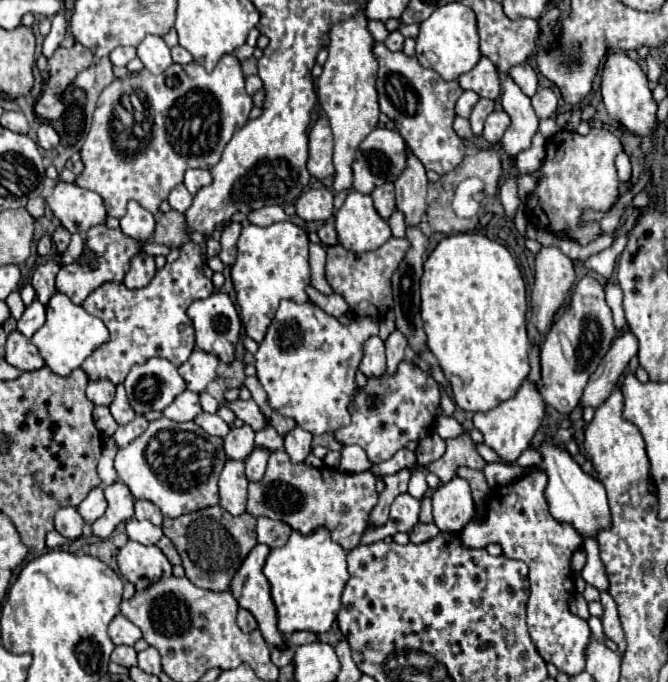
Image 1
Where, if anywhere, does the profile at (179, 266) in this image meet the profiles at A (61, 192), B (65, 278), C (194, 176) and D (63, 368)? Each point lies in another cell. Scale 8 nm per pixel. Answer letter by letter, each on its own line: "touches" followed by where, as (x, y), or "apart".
A: apart
B: touches (100, 286)
C: apart
D: touches (106, 328)

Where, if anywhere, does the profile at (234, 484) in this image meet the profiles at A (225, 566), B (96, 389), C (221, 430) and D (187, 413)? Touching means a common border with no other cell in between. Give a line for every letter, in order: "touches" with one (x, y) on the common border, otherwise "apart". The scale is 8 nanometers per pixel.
A: touches (229, 512)
B: apart
C: apart
D: apart

